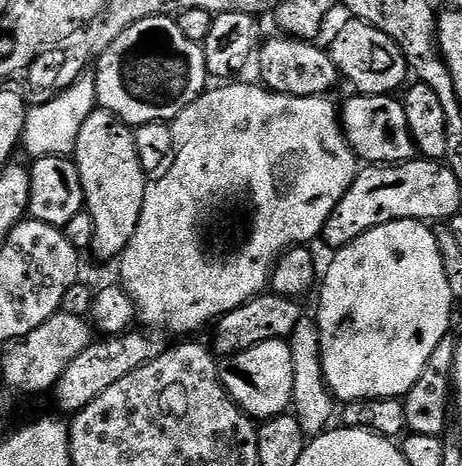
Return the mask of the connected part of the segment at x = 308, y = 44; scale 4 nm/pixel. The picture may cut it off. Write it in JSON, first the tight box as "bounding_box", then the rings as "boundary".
{"bounding_box":[257,33,341,97],"boundary":[[[279,33],[276,39],[262,44],[257,51],[257,67],[262,86],[278,95],[292,95],[293,97],[315,97],[327,95],[338,85],[341,72],[337,64],[331,59],[326,50],[323,51],[315,41],[306,39],[292,39]]]}

